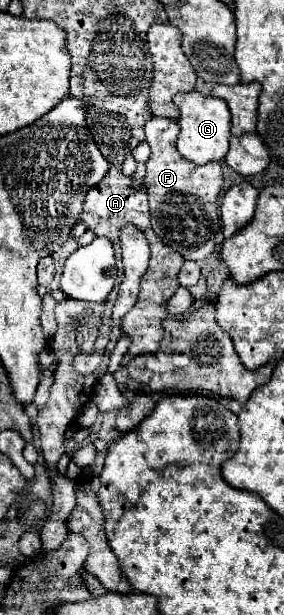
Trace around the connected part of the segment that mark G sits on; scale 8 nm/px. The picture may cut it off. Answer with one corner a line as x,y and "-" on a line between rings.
190,90
190,92
178,92
174,96
174,104
180,108
178,152
194,164
224,160
230,140
230,110
226,108
226,102
222,98
204,96
198,90

